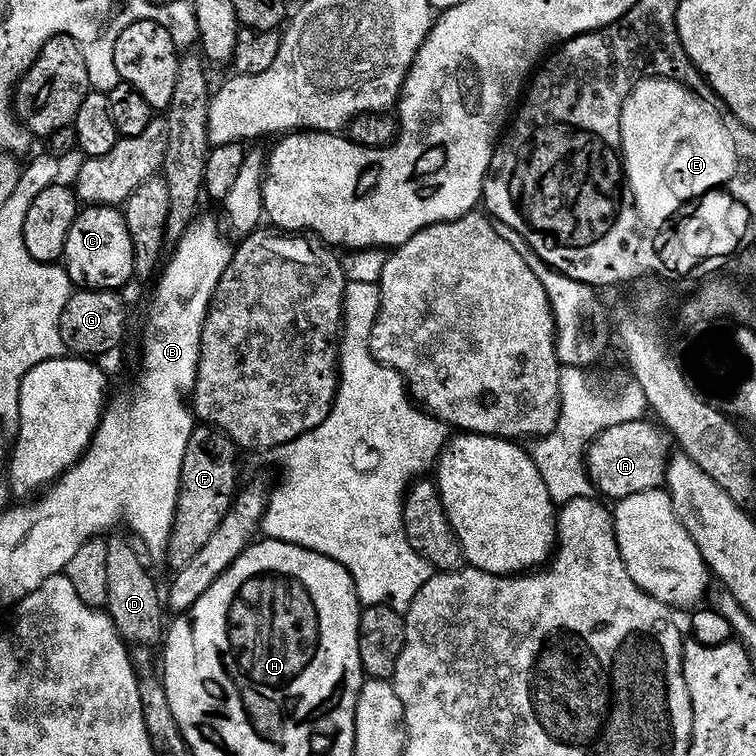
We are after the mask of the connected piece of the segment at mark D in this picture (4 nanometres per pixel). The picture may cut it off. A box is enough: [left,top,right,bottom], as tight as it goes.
[105,530,164,647]

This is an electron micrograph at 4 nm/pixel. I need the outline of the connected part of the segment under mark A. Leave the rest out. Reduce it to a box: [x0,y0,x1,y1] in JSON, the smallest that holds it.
[586,418,674,502]

